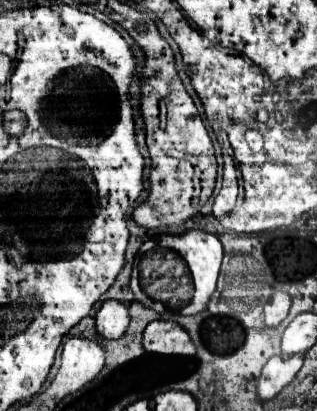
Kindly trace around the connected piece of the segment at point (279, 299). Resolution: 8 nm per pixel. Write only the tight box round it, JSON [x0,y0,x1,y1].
[264,292,290,326]

